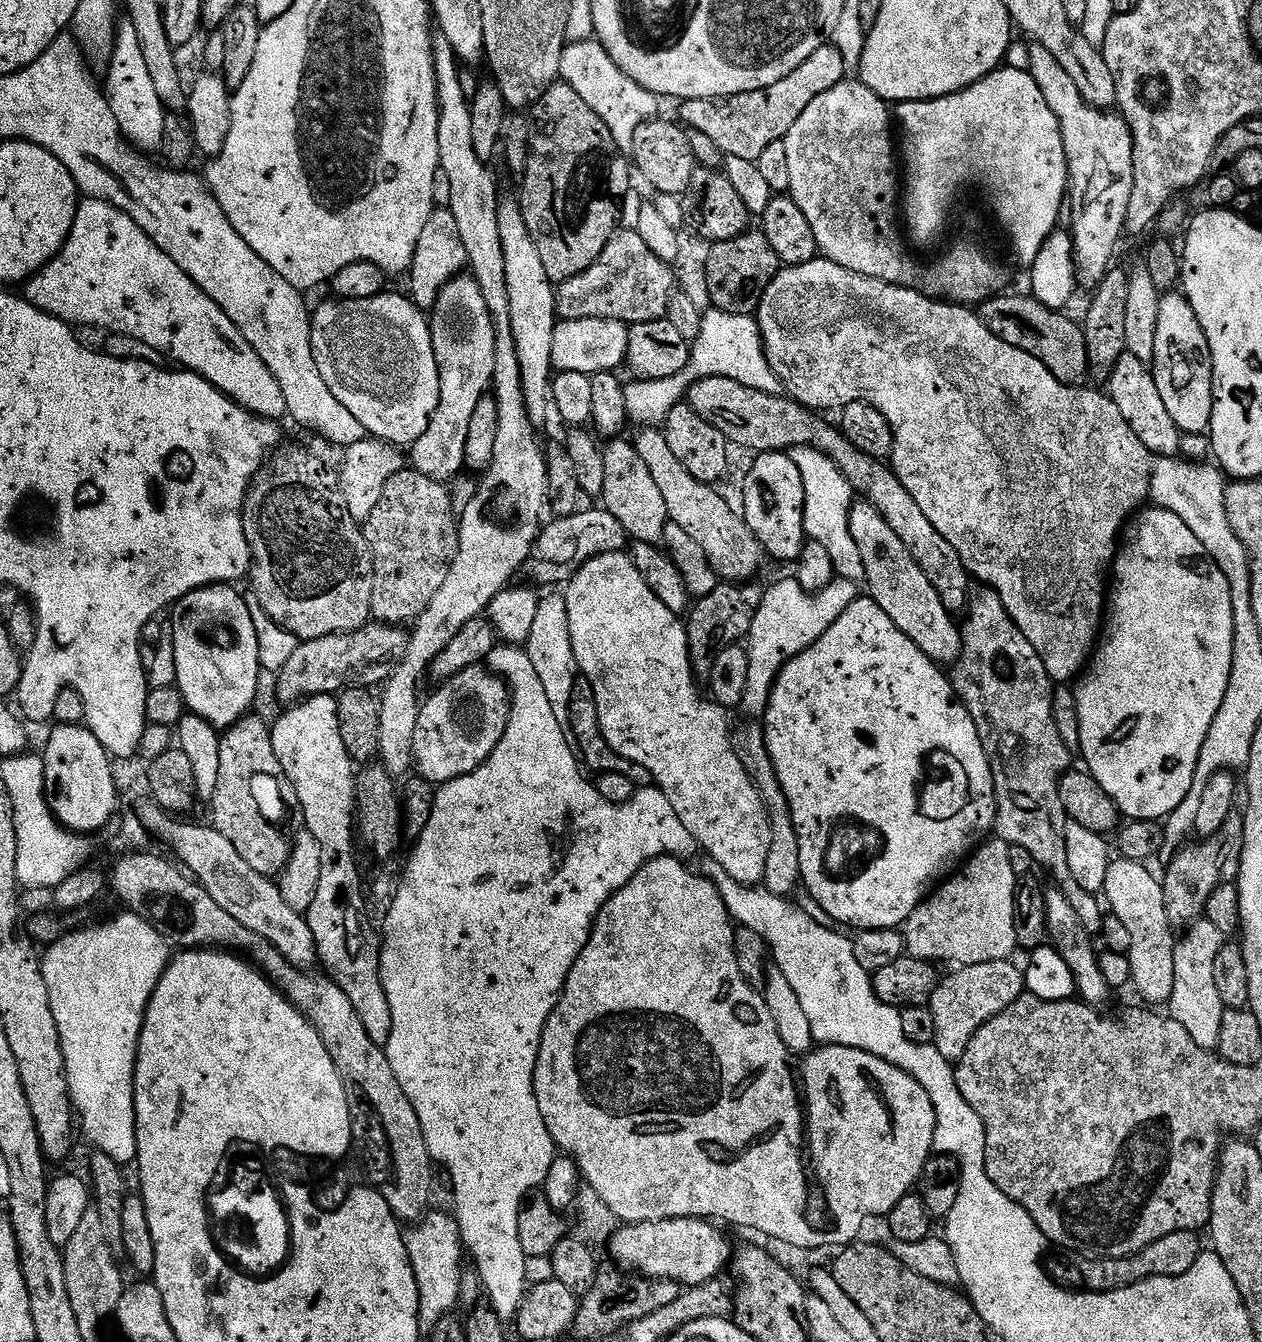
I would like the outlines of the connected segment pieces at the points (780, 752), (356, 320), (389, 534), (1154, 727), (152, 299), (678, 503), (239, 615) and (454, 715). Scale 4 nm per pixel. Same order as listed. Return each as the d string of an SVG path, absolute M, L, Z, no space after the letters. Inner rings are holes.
M860 594L854 602L850 602L850 606L846 606L846 610L842 610L842 618L838 618L838 622L834 622L834 626L830 626L830 630L826 630L826 634L818 638L818 642L786 662L772 686L762 723L766 746L770 750L774 770L778 770L778 782L782 782L782 794L786 794L790 818L794 818L794 830L798 834L800 884L812 895L813 902L829 916L827 919L837 920L832 921L837 925L845 924L840 925L845 929L856 928L855 930L869 932L879 928L899 929L920 905L921 899L933 891L934 885L953 875L973 851L989 839L993 831L996 822L996 791L990 762L986 758L986 750L982 750L982 738L978 738L978 726L974 726L974 718L970 718L970 714L964 709L964 703L954 698L951 679L940 672L943 672L941 665L922 654L922 650L918 650L918 646L914 646L914 642L910 642L910 638L906 638L906 634L902 634L902 630L898 630L894 622L890 622L890 617L882 611L878 602L874 602L867 594ZM838 822L855 822L878 836L880 832L884 839L884 853L877 860L870 861L868 869L858 873L853 880L837 878L824 864L824 855L828 852L828 844Z
M385 290L374 298L358 298L357 300L328 298L325 304L320 304L317 308L315 305L311 318L314 362L318 362L318 374L322 374L322 382L326 382L326 386L330 386L330 394L334 394L334 398L338 398L338 402L342 402L342 406L346 406L346 410L350 410L350 414L354 414L354 418L358 418L358 422L362 422L364 431L369 437L386 440L397 446L416 444L418 438L422 438L422 434L426 434L426 430L434 418L434 410L438 410L440 405L440 375L438 374L438 362L434 358L429 317L417 308L407 295L395 296L391 290Z
M405 470L394 474L390 482L382 489L382 498L378 498L378 506L374 506L374 514L363 521L364 537L372 551L372 614L373 621L393 626L411 625L430 606L430 598L438 594L442 582L446 582L446 574L450 574L450 566L458 554L460 545L460 526L458 509L453 501L447 483L426 478L426 474L415 470Z
M1145 507L1131 517L1130 523L1122 532L1123 547L1116 553L1116 559L1110 569L1110 591L1106 596L1106 615L1102 620L1102 635L1098 647L1093 651L1074 691L1078 698L1078 722L1080 723L1080 750L1084 756L1087 771L1110 794L1110 798L1118 806L1121 817L1129 821L1155 820L1163 821L1175 810L1180 802L1190 793L1191 783L1198 766L1198 754L1202 754L1202 742L1206 742L1206 734L1210 734L1210 725L1222 707L1222 698L1226 698L1226 690L1230 686L1230 670L1234 658L1234 610L1230 602L1230 582L1226 582L1226 574L1212 560L1212 555L1194 538L1190 526L1165 508Z
M84 198L76 205L76 217L74 218L74 226L68 235L68 241L62 246L62 250L56 255L47 266L40 272L34 273L28 281L23 285L23 295L30 301L35 308L41 308L43 312L48 312L52 316L57 316L66 324L79 326L79 324L89 324L92 328L105 328L105 333L111 334L117 332L118 334L126 334L130 338L138 338L138 342L146 342L146 346L150 346L154 350L160 352L161 357L173 360L173 365L179 366L181 369L197 372L202 378L209 380L213 386L222 394L226 394L234 402L238 402L248 412L255 413L256 416L263 417L264 420L274 420L277 422L283 421L288 416L288 407L286 406L286 397L282 394L282 386L278 386L277 380L274 379L274 374L270 374L270 370L266 366L266 362L262 362L262 358L258 358L258 354L252 351L250 342L240 340L238 346L244 352L232 352L232 336L234 340L234 333L236 327L234 322L230 322L230 318L226 318L226 314L197 284L187 276L182 270L182 266L178 266L178 262L174 262L174 258L169 256L161 250L150 239L148 235L138 226L138 222L134 222L134 218L130 218L122 210L115 208L110 202L105 200L93 200L91 198Z
M644 426L640 433L634 436L634 443L642 462L650 469L658 490L662 490L662 499L666 502L668 519L673 524L682 526L690 538L702 546L706 558L710 558L710 566L714 566L717 577L724 582L748 582L760 568L760 563L766 560L764 548L758 538L744 521L743 515L736 512L719 496L713 485L698 482L694 474L690 474L678 462L674 450L670 450L670 442L666 442L663 431L656 426Z
M211 584L199 588L181 598L170 612L170 627L174 634L175 686L180 689L185 709L205 719L217 730L232 728L253 711L252 703L256 700L262 675L256 617L238 589L230 584Z
M484 666L462 670L454 674L454 678L443 681L437 688L440 689L429 700L427 697L421 703L418 726L414 726L414 750L412 751L415 771L434 786L449 784L451 780L462 778L486 763L490 754L494 754L494 746L502 742L502 734L506 734L512 709L512 693L509 692L507 683Z

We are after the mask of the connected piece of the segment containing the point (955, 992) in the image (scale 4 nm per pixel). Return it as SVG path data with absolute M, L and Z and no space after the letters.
M1007 959L966 964L937 983L930 1007L934 1014L935 1046L942 1058L953 1062L960 1060L962 1054L966 1054L966 1046L970 1046L970 1038L974 1038L990 1018L1002 1014L1019 996L1025 995L1021 965L1012 963Z

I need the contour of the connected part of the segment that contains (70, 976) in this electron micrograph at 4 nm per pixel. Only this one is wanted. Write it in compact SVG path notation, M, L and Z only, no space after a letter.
M135 914L125 915L125 920L108 920L105 924L96 924L93 928L80 928L77 932L61 935L55 944L47 945L42 956L42 967L46 978L46 990L50 994L50 1010L54 1010L54 1022L58 1026L58 1034L62 1042L62 1054L64 1065L68 1075L68 1095L72 1098L72 1106L75 1115L78 1117L78 1128L84 1131L84 1136L93 1145L93 1149L110 1154L114 1162L121 1166L131 1165L136 1159L136 1107L134 1106L134 1074L136 1073L136 1055L138 1054L138 1042L144 1025L144 1015L148 1009L150 998L162 978L162 974L168 968L170 951L168 944L164 941L165 933L157 928L151 920L144 920Z

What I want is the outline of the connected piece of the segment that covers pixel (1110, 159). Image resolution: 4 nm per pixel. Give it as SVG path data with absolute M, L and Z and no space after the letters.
M1033 42L1028 44L1028 50L1027 72L1038 82L1038 90L1042 90L1046 106L1054 110L1054 118L1058 118L1062 130L1068 163L1068 196L1073 202L1070 231L1076 251L1076 278L1083 287L1085 284L1092 290L1110 270L1120 236L1125 235L1126 210L1130 210L1130 190L1134 190L1132 131L1123 115L1091 108L1086 98L1078 94L1078 86L1074 86L1070 74L1050 55L1050 50Z

